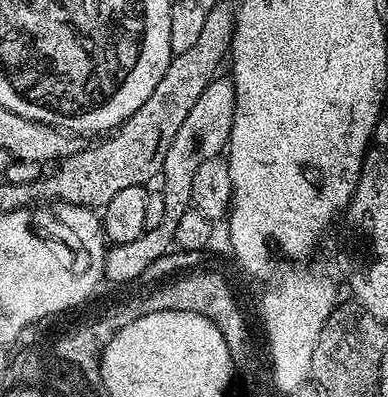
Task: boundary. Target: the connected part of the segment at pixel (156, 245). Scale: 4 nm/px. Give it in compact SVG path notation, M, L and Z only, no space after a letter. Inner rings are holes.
M229 76L215 77L208 87L204 87L204 95L196 99L196 107L188 111L188 119L180 123L180 131L176 131L176 139L172 139L172 147L168 147L168 155L164 155L164 167L160 174L160 192L164 195L164 220L160 227L147 229L140 239L132 239L132 243L110 245L106 251L105 278L114 283L124 283L138 278L145 269L150 269L174 245L176 227L184 211L192 207L192 182L196 170L213 157L223 156L230 144L232 119L236 107L236 91L234 82Z

